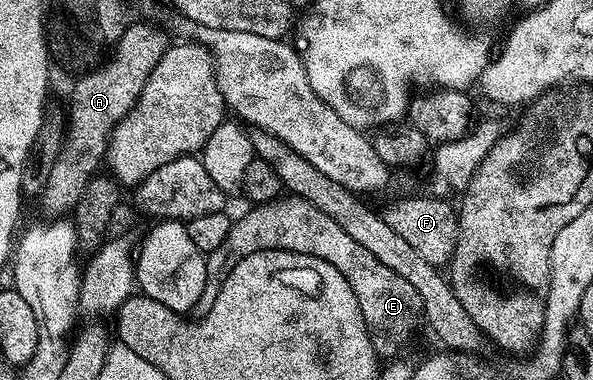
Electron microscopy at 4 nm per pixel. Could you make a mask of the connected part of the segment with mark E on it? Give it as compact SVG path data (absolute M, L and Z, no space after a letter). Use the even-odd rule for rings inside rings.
M295 197L286 200L283 203L281 203L282 201L263 203L249 209L253 211L247 212L241 220L238 218L234 222L224 250L230 251L233 257L250 255L256 251L290 251L319 257L323 261L327 261L327 265L335 265L335 269L339 269L339 273L343 273L343 277L347 277L347 285L351 285L351 289L359 301L359 309L363 309L363 321L367 325L367 333L371 337L373 352L382 360L395 358L412 341L413 334L423 327L425 317L423 301L419 297L415 285L411 285L411 281L403 281L403 277L399 277L399 273L391 273L391 269L387 269L387 265L383 265L383 261L379 261L369 253L359 241L355 241L355 237L351 237L351 233L347 233L347 229L343 229L343 225L339 225L331 217L327 217L327 213L315 209L305 199Z

